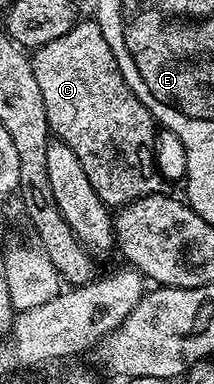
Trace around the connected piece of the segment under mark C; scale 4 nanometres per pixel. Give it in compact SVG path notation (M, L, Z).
M80 19L69 34L61 34L61 38L53 38L53 42L34 49L31 65L41 98L45 98L45 114L52 133L63 140L73 154L77 154L89 182L93 182L93 190L97 190L104 204L118 210L124 204L164 191L164 178L155 165L157 121L125 82L117 66L117 58L113 58L113 50L109 50L109 42L105 42L105 34L101 34L98 22Z

